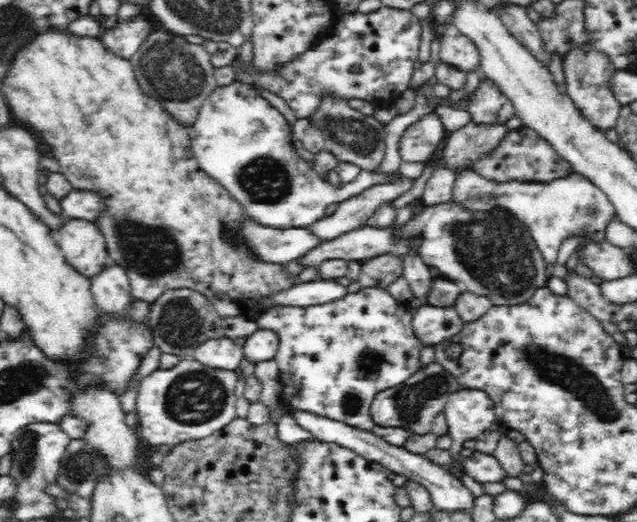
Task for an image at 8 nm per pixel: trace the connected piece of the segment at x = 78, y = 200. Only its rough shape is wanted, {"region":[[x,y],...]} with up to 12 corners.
{"region":[[72,189],[57,200],[69,219],[91,221],[101,211],[93,192]]}

